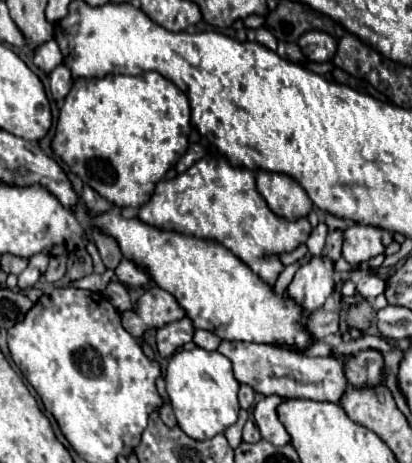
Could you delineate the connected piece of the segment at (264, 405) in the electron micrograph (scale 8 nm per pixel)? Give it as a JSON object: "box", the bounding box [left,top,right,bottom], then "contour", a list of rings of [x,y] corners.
{"box":[253,395,289,445],"contour":[[[269,395],[269,397],[263,397],[255,409],[253,409],[253,417],[255,417],[255,425],[259,427],[261,431],[261,437],[267,439],[269,443],[273,445],[285,445],[289,443],[289,433],[285,431],[283,423],[277,419],[277,405],[281,403],[283,399],[277,397],[277,395]]]}

